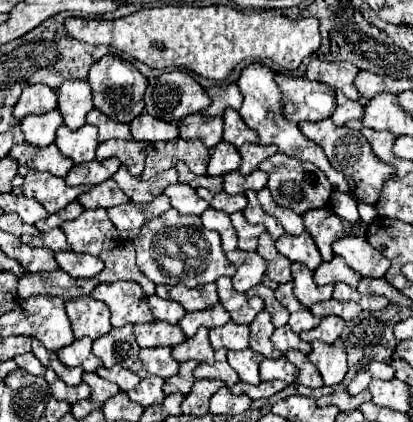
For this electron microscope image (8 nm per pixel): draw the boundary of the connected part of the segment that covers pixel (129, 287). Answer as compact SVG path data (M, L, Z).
M134 281L98 283L96 291L92 291L92 297L108 305L112 313L112 327L154 321L154 315L146 305L146 295L142 287Z

